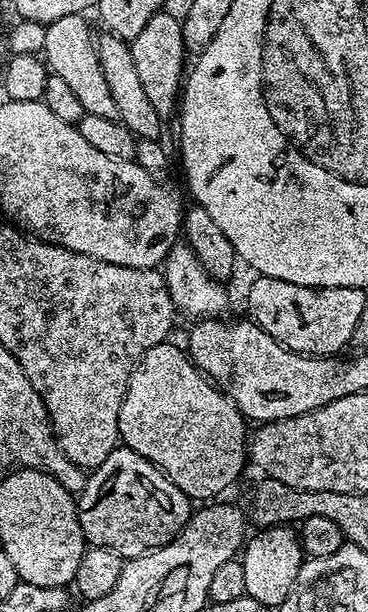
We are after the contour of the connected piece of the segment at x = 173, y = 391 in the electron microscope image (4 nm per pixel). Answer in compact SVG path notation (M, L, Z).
M171 341L153 345L153 349L141 357L137 369L133 369L129 389L121 401L119 438L122 446L137 452L167 474L169 481L173 481L173 485L177 485L177 489L181 489L188 499L211 501L222 496L219 494L242 473L249 427L246 427L245 417L235 404L196 367L190 354L179 347L174 347Z

